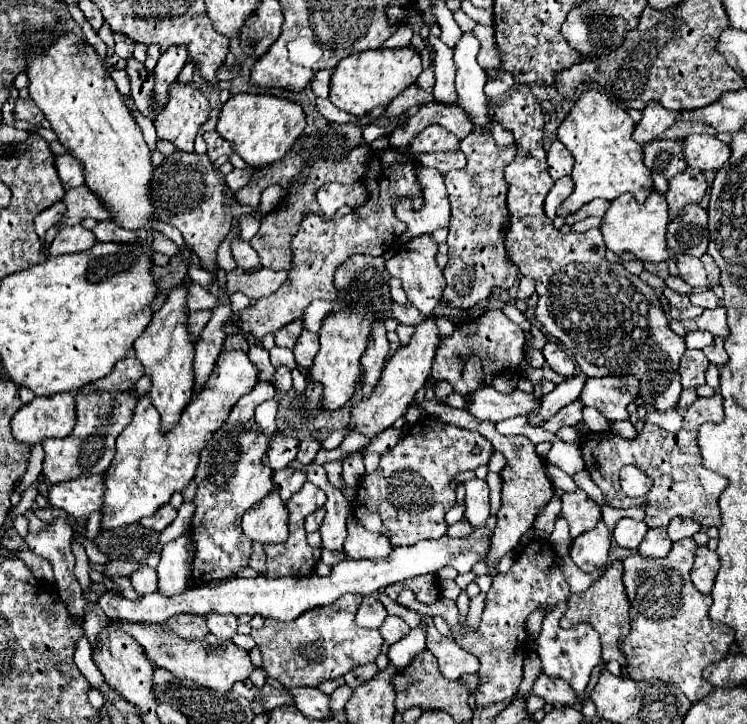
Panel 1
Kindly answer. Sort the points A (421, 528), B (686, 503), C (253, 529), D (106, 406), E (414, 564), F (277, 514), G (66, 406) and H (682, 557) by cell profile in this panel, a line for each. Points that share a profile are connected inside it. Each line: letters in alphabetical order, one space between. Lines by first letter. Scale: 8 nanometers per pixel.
A
B
C F
D
E
G
H

